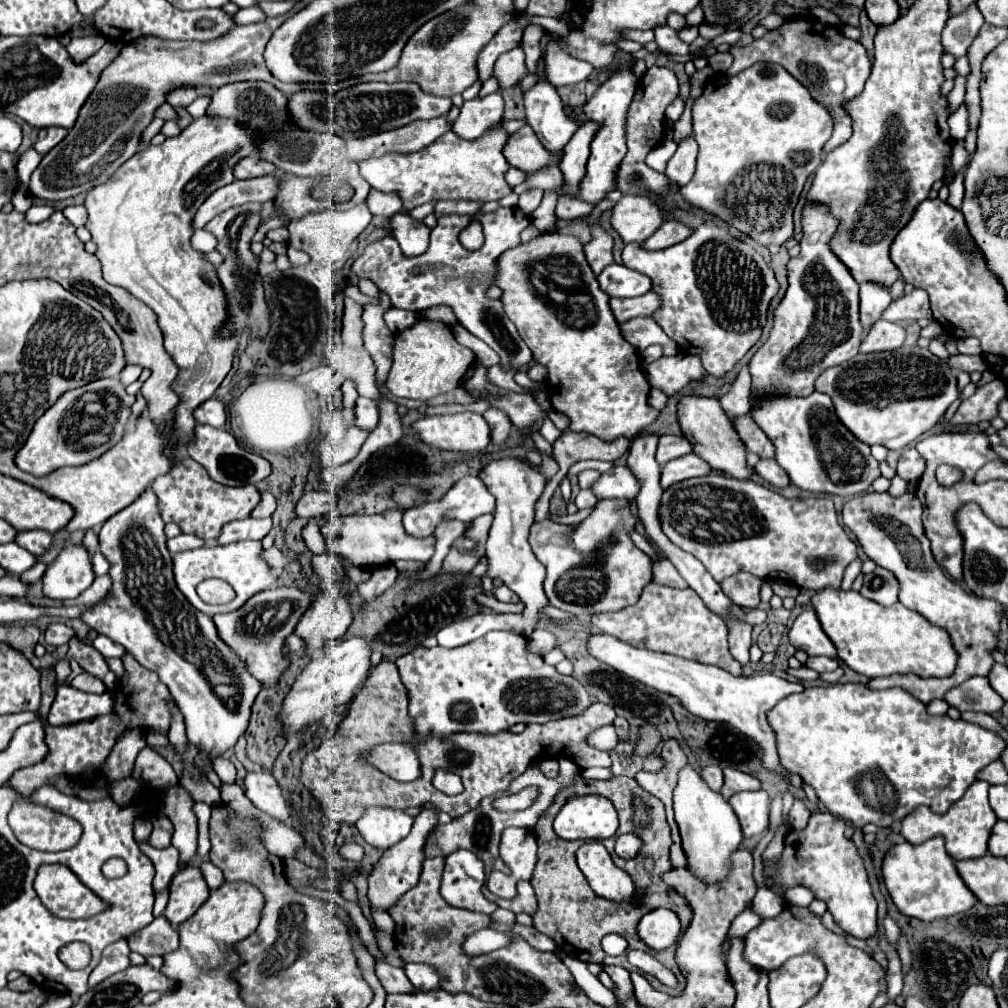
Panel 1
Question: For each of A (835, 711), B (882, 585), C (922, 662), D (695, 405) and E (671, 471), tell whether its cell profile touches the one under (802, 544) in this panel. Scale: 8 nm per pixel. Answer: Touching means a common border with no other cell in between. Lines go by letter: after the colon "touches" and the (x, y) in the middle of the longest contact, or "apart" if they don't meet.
A: apart
B: apart
C: touches (827, 588)
D: touches (737, 478)
E: touches (686, 479)

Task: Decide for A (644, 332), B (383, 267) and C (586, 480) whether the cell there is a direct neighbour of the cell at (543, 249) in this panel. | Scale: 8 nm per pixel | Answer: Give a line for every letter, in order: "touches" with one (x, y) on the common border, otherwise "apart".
A: touches (627, 340)
B: touches (516, 328)
C: apart

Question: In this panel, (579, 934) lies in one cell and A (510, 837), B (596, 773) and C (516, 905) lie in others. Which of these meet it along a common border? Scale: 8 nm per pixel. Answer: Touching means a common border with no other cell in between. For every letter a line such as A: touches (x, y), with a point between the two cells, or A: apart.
A: touches (537, 854)
B: touches (597, 779)
C: touches (535, 897)

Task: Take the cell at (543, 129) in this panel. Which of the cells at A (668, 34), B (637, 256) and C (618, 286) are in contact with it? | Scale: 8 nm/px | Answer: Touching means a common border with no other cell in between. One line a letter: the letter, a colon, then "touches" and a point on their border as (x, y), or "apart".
A: apart
B: apart
C: apart

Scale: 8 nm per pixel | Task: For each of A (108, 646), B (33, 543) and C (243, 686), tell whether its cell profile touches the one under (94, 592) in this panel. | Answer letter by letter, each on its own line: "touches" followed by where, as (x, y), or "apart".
A: apart
B: apart
C: touches (107, 591)

